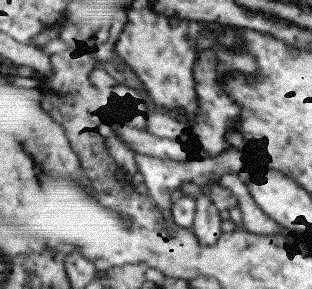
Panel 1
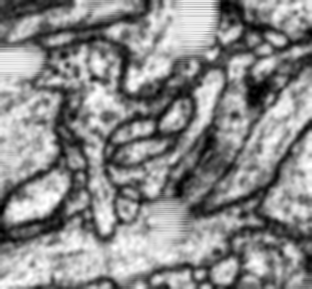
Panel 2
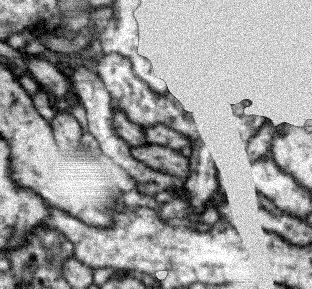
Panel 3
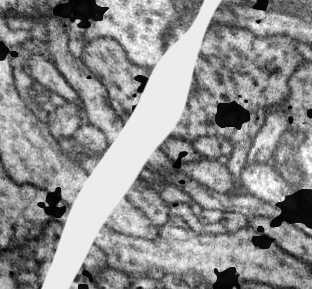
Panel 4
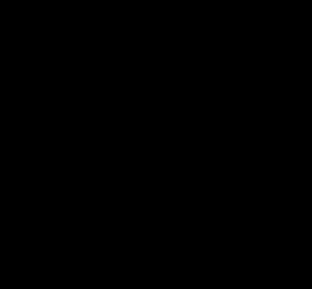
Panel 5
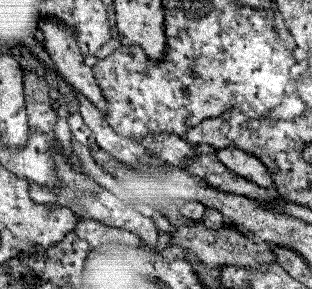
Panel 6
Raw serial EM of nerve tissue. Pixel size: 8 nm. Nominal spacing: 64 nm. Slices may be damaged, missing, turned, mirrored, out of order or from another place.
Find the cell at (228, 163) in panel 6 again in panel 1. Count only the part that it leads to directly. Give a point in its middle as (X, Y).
(278, 197)

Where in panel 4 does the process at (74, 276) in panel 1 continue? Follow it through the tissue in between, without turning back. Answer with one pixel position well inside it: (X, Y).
(112, 282)

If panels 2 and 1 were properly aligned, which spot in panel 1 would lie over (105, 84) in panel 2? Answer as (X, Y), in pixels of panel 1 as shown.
(206, 84)

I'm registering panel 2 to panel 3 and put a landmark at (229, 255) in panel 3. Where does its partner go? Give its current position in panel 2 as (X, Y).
(72, 252)

